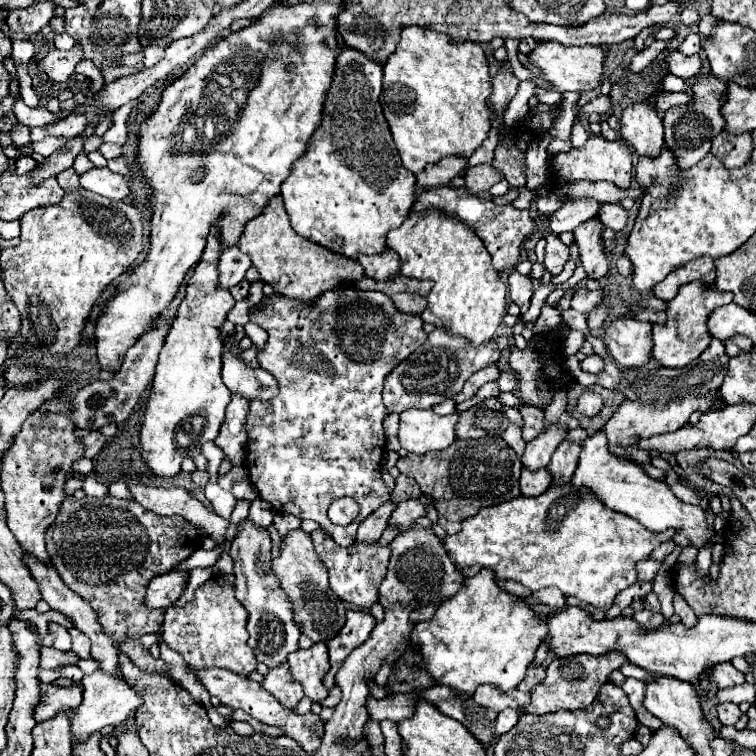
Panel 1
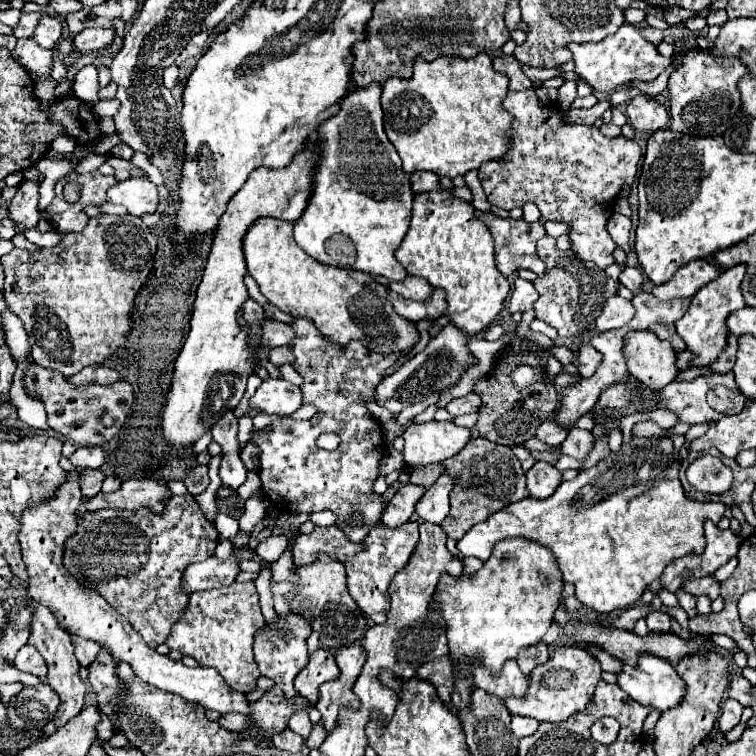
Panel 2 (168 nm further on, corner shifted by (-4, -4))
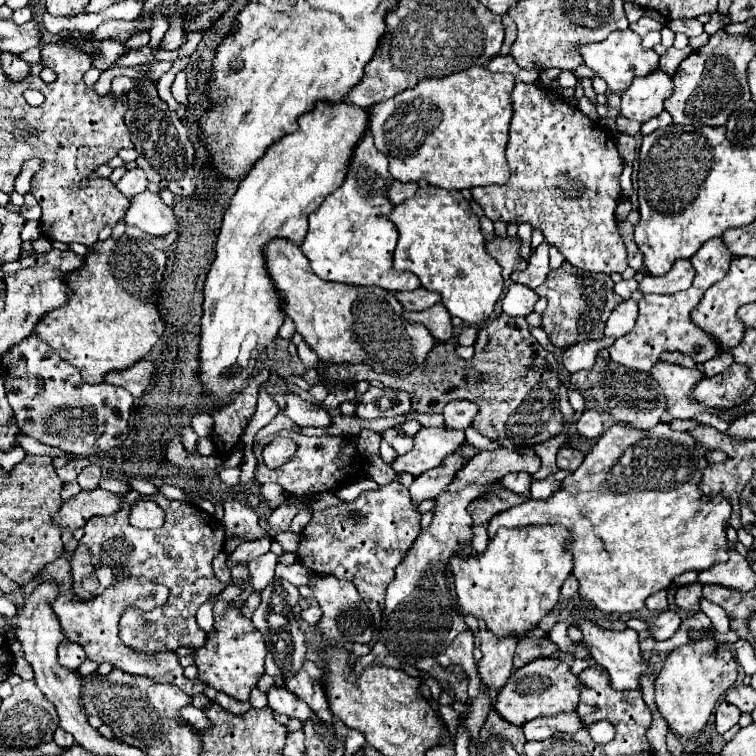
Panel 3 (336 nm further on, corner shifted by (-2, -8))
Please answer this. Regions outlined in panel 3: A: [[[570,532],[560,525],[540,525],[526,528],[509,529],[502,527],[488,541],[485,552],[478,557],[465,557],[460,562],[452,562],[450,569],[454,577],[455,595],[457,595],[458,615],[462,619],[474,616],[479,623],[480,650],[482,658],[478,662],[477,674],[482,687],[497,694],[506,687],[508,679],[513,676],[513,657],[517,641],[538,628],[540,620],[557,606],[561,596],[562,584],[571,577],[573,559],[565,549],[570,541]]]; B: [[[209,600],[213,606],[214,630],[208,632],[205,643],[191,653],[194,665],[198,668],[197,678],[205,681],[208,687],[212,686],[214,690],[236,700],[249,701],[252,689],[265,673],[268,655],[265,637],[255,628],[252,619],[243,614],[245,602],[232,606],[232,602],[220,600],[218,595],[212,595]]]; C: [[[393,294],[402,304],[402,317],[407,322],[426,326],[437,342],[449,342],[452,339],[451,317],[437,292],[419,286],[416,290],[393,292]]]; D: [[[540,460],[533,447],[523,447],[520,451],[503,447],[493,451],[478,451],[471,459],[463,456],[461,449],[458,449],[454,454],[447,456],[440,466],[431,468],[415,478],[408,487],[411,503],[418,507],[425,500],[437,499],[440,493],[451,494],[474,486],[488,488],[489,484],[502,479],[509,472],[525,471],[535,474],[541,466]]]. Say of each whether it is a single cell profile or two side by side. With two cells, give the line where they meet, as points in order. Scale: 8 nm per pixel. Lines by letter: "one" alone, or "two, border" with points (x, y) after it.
A: two, border (480, 622), (496, 638), (512, 635), (517, 640)
B: one
C: two, border (440, 301), (421, 310), (403, 309)
D: two, border (468, 459), (453, 474), (442, 490), (443, 492)

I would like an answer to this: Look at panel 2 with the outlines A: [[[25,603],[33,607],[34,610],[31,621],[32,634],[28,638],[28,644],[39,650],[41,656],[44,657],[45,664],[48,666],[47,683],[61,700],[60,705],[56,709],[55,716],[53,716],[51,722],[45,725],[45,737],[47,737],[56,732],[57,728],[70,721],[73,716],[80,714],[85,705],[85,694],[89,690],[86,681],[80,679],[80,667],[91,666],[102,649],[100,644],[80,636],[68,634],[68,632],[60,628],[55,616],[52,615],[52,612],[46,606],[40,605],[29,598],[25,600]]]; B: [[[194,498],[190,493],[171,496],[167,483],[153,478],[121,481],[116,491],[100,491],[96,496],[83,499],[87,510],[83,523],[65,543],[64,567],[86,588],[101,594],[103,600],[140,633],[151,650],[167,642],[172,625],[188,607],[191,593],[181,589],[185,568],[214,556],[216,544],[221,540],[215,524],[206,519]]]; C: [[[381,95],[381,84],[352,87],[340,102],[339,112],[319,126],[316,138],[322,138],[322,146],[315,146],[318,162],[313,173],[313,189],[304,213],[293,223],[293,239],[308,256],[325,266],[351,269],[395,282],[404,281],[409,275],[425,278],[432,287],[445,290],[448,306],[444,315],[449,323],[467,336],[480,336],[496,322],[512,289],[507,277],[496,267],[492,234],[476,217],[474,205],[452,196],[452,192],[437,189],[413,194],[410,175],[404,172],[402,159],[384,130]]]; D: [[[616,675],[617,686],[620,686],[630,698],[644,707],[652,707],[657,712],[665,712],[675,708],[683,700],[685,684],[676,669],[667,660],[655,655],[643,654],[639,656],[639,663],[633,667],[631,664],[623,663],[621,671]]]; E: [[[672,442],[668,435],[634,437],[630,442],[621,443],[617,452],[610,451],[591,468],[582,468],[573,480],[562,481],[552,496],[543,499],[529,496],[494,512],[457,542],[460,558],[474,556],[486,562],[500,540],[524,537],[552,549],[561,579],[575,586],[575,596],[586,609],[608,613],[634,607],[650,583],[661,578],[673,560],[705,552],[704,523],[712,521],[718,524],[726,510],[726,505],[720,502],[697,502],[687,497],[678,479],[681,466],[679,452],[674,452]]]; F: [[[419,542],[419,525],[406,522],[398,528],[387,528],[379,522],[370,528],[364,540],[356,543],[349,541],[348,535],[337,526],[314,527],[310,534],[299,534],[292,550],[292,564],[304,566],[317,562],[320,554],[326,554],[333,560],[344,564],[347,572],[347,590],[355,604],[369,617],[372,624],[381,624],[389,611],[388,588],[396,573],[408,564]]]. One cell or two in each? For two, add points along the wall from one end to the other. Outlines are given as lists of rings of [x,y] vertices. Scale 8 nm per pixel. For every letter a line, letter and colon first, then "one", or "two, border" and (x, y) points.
A: two, border (71, 635), (70, 641), (73, 653), (81, 666)
B: two, border (171, 497), (162, 503), (163, 509), (158, 512), (148, 506), (87, 512)
C: two, border (414, 194), (412, 196), (411, 215), (407, 231), (394, 253), (395, 259), (409, 274)
D: one
E: one
F: one

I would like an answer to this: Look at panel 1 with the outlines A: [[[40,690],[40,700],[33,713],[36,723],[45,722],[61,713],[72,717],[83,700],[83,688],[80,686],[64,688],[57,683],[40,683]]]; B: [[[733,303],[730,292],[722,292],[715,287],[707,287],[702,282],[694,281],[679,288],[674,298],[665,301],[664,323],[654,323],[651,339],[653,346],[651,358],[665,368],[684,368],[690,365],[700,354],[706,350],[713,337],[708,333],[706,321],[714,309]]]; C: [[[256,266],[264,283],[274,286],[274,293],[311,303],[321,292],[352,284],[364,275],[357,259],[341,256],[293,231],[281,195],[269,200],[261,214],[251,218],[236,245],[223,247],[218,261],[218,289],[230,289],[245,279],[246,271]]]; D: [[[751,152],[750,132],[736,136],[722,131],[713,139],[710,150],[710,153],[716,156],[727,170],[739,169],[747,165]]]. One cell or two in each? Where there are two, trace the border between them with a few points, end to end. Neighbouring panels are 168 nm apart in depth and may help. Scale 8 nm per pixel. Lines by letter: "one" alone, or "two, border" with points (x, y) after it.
A: one
B: one
C: two, border (236, 245), (251, 260), (253, 265)
D: one

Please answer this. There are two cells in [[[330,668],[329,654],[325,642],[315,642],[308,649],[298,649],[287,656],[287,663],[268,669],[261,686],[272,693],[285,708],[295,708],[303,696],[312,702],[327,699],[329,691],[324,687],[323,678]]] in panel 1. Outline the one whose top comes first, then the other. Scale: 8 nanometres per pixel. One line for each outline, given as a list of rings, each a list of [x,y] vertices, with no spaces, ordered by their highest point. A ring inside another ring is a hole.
[[[315,642],[308,649],[298,649],[287,656],[288,667],[296,683],[301,685],[305,696],[312,702],[327,699],[329,691],[323,678],[330,668],[325,642]]]
[[[288,663],[268,669],[261,686],[272,693],[285,708],[295,708],[305,696],[301,685],[292,677]]]

